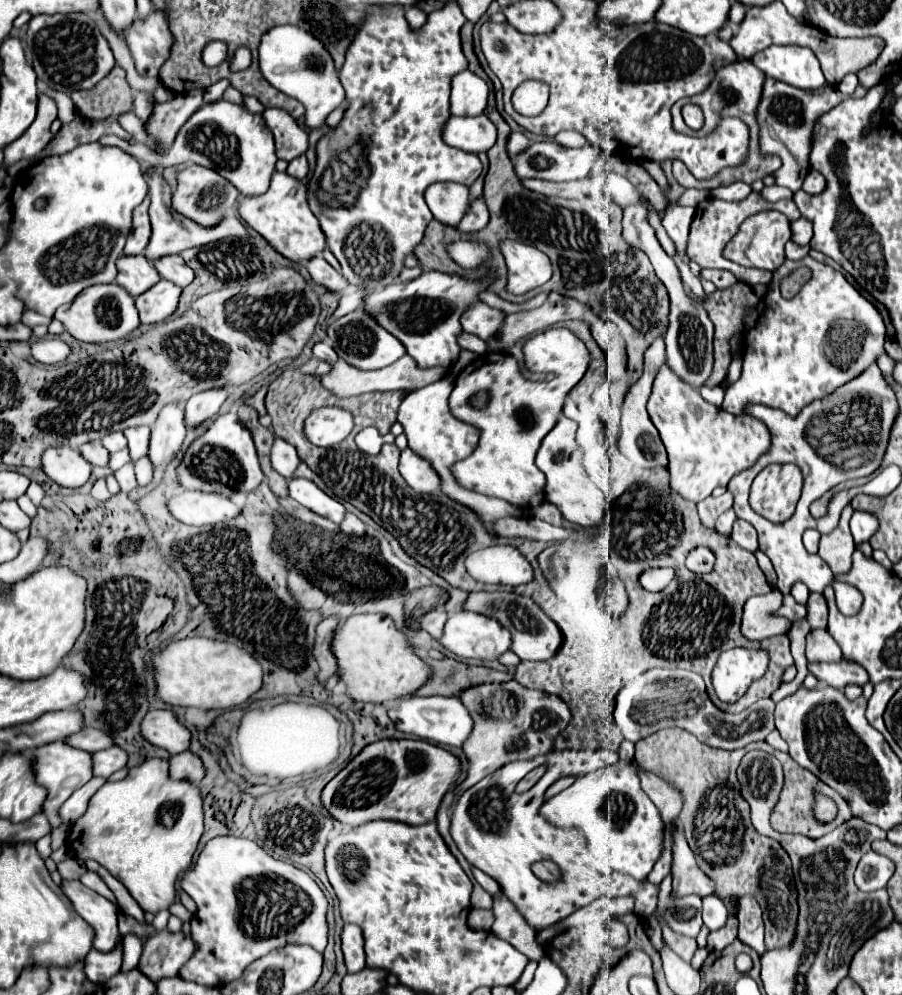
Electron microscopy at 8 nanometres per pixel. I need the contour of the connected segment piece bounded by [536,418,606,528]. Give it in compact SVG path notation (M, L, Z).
M560 418L560 422L550 430L536 454L536 466L546 474L546 500L556 504L562 512L562 516L578 526L590 528L598 526L604 520L604 506L606 498L596 488L596 484L590 482L584 466L582 466L582 452L578 450L574 442L576 434L576 422L568 418Z

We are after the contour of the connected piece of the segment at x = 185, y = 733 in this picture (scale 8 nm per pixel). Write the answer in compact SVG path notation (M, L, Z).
M150 710L142 722L142 734L148 738L148 742L168 750L170 754L188 750L192 740L190 730L172 710Z

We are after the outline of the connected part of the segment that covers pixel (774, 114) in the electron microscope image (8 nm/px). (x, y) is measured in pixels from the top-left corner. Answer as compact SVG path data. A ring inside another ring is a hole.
M766 78L762 88L762 98L756 108L756 120L760 126L760 154L778 154L782 160L782 168L772 172L776 186L786 186L792 192L800 190L804 176L808 174L808 150L812 126L820 114L826 114L834 106L844 100L844 94L836 90L836 86L824 86L824 90L804 92L800 88L792 88L774 78Z

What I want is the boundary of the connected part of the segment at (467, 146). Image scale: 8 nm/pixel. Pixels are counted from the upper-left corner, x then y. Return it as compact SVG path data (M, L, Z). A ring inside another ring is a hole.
M486 114L476 118L452 116L448 120L448 126L444 126L444 142L464 152L488 152L496 144L496 138L498 130L490 122L490 118L486 118Z

